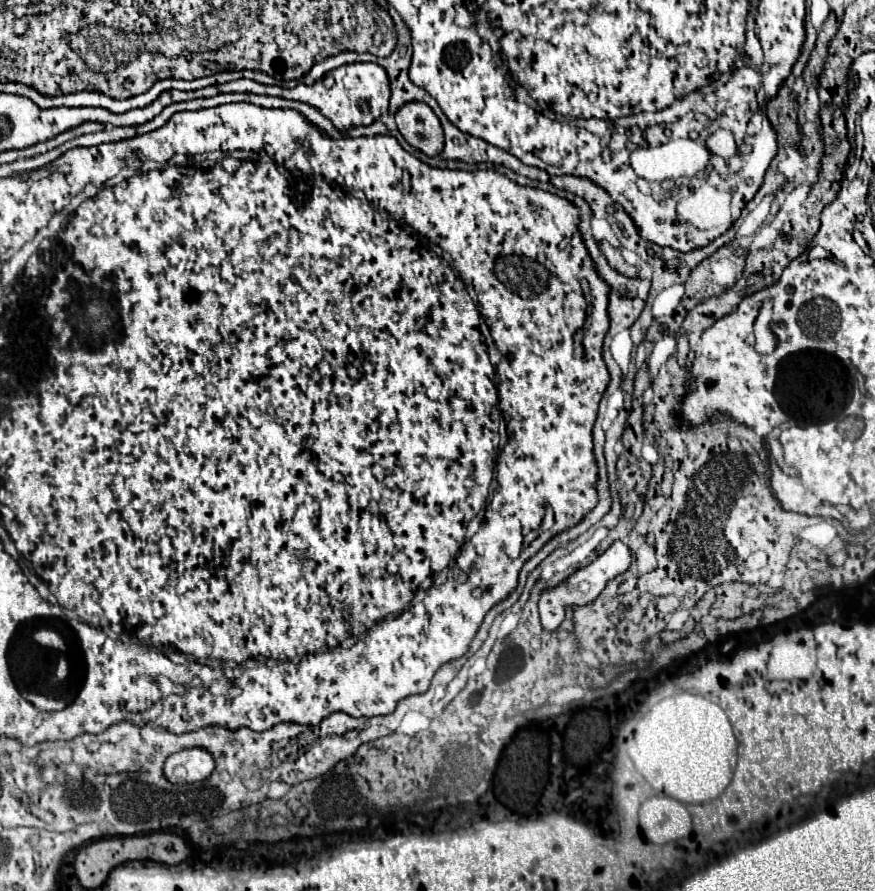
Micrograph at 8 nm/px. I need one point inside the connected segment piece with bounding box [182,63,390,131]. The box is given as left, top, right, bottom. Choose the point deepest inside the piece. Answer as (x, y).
(361, 92)

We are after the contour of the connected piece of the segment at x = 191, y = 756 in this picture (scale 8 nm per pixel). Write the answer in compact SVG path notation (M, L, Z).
M190 747L166 759L164 773L170 783L196 783L206 779L216 769L214 757L208 749Z

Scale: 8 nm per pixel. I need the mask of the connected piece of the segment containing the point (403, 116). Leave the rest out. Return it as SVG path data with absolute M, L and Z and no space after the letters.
M406 103L396 113L396 123L404 139L424 155L440 155L444 145L444 131L440 119L426 103Z

